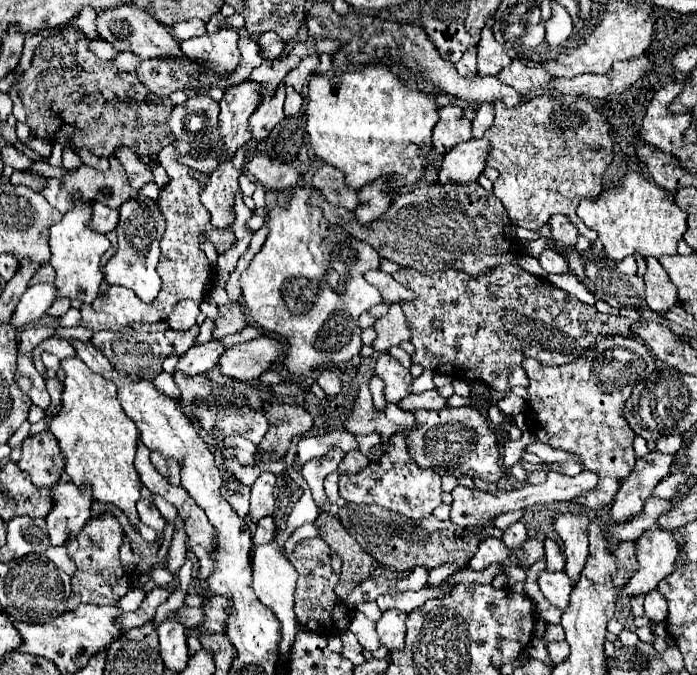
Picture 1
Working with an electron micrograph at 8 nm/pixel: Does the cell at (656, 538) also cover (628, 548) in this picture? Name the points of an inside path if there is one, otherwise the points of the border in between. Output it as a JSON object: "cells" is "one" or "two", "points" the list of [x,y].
{"cells":"two","points":[[619,592],[628,584],[632,575],[638,570],[637,541]]}

